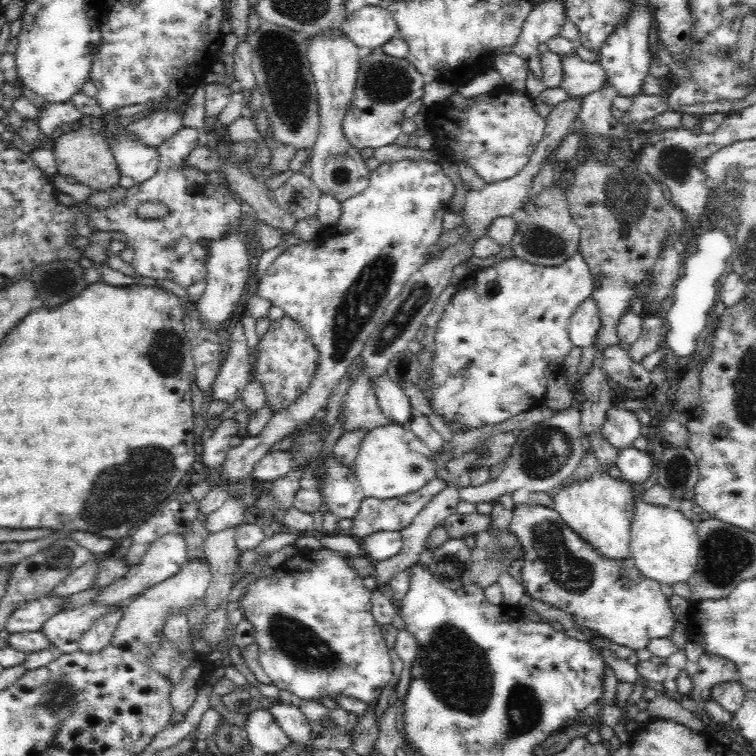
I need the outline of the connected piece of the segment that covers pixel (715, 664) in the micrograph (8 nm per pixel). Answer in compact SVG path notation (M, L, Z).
M703 653L696 663L689 665L688 673L693 682L690 696L708 698L714 683L734 682L740 678L737 666L725 658Z

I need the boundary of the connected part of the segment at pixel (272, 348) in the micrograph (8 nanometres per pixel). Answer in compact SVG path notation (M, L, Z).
M283 315L275 321L271 321L268 330L258 340L252 353L249 351L249 375L247 384L257 382L262 387L265 399L264 404L270 408L270 414L278 414L280 410L286 410L288 406L298 402L306 390L310 388L314 374L318 370L318 356L320 353L314 347L314 343L293 318Z

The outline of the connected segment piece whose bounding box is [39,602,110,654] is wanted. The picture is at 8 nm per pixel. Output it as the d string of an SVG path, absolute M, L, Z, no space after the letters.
M91 602L75 609L60 610L42 624L39 632L44 634L49 646L70 654L79 649L80 637L89 629L90 623L109 608Z

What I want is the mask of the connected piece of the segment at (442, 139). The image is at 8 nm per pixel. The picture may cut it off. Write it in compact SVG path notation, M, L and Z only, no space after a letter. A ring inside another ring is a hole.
M502 84L490 92L468 98L468 106L459 108L448 101L428 107L424 113L427 128L434 135L437 152L463 164L486 184L496 184L514 178L539 150L545 134L546 119L534 110L528 94Z

